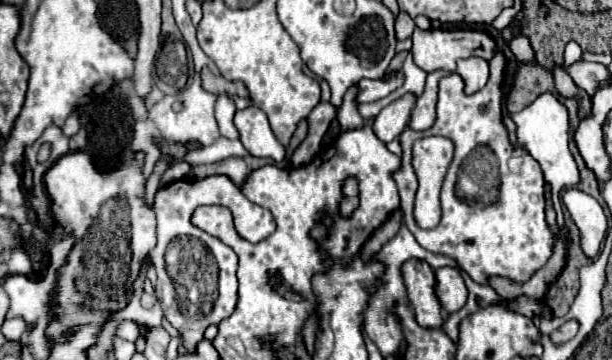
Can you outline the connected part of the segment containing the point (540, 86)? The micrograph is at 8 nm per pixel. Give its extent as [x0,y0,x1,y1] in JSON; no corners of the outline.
[506,60,558,114]

